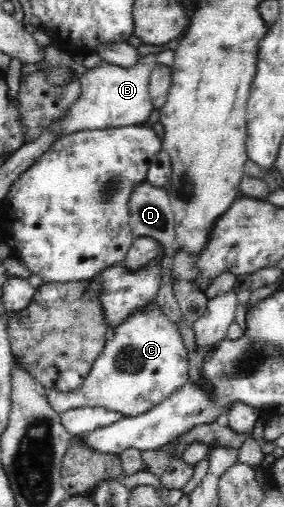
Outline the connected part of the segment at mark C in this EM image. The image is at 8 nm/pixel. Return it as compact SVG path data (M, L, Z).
M158 306L148 312L130 316L113 335L109 335L106 348L92 365L86 380L76 391L47 391L50 408L59 415L72 408L102 407L120 412L124 417L136 417L161 403L173 392L189 382L190 352L180 332Z

